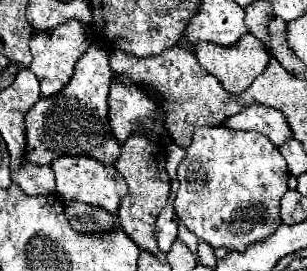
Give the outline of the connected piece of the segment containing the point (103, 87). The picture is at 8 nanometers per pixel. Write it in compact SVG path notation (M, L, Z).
M91 43L85 55L77 61L69 85L49 99L39 99L25 115L25 159L35 165L49 165L53 157L89 155L101 163L113 165L117 161L117 153L121 153L121 145L113 141L107 121L111 77L113 71L109 67L109 53L101 45Z

